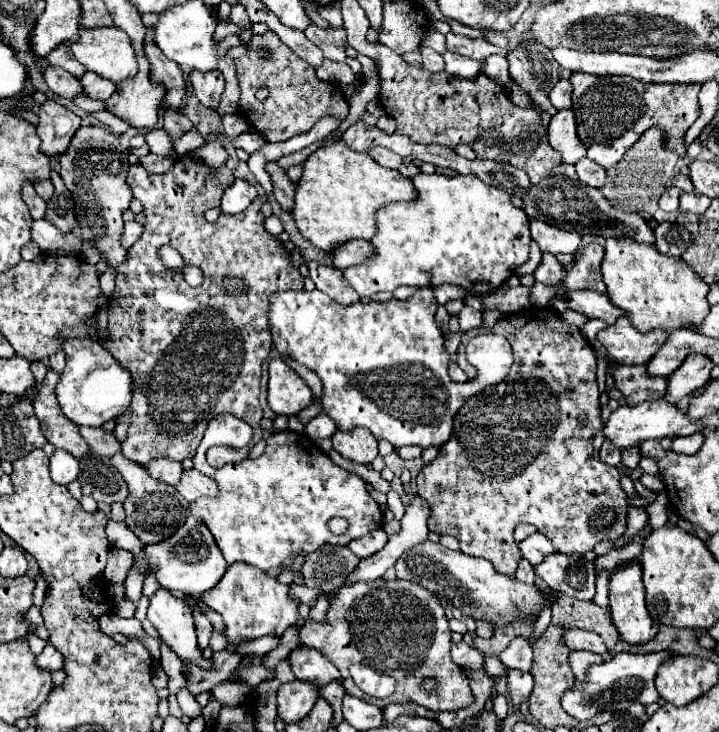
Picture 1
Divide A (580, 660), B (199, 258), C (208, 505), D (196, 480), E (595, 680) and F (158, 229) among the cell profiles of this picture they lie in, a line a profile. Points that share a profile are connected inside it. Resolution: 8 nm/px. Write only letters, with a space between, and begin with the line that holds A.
A
B F
C
D
E

